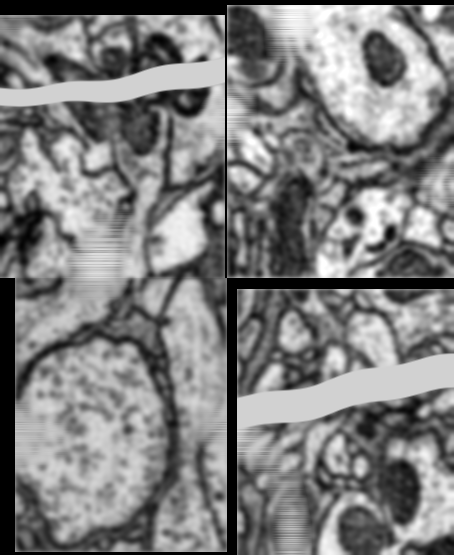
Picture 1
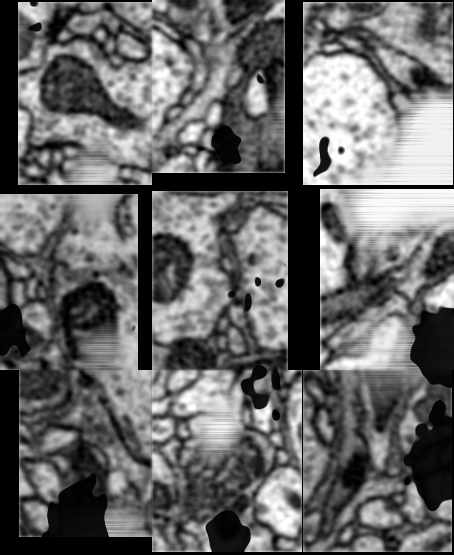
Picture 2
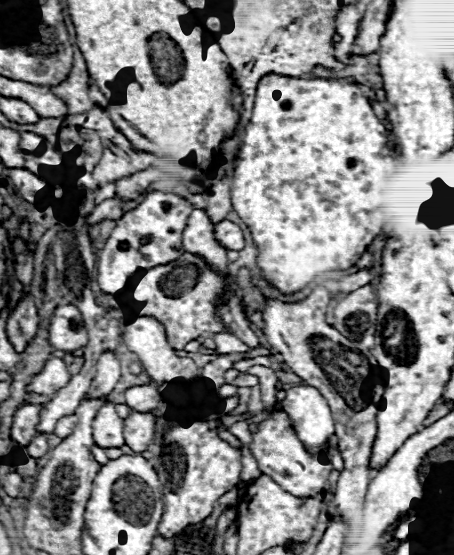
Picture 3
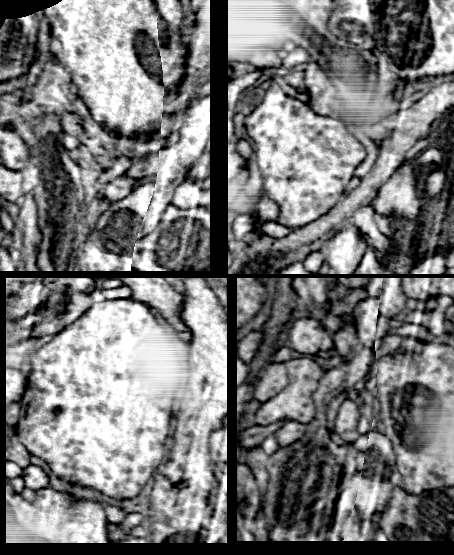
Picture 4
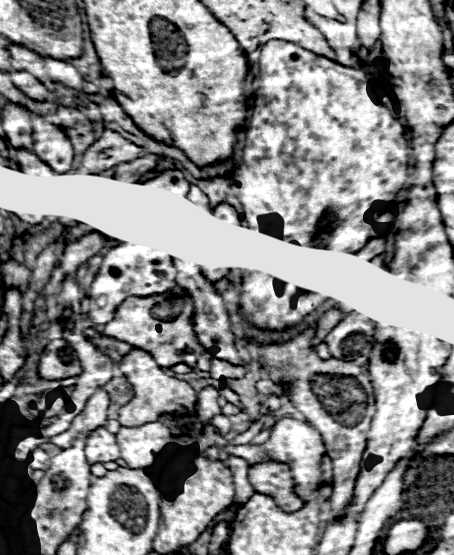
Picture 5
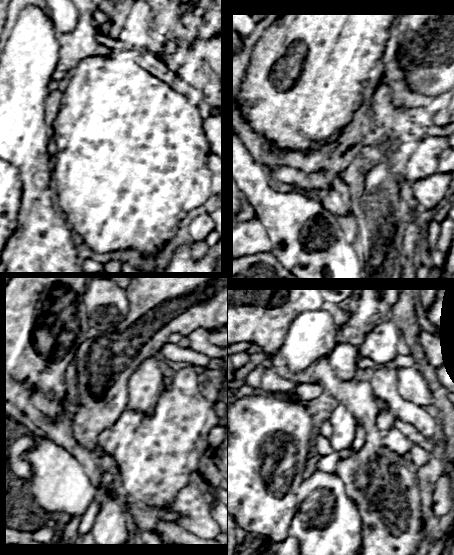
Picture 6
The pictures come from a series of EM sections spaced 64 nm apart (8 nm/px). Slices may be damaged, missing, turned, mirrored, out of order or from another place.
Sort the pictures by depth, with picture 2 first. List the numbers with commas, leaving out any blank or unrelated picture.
2, 4, 6, 1, 3, 5

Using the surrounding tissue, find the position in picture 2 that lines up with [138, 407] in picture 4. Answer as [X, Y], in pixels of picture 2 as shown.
[356, 162]

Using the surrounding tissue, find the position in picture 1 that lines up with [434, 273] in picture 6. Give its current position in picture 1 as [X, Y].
[240, 256]

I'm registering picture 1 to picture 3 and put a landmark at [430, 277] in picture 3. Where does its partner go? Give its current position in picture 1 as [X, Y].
[205, 542]

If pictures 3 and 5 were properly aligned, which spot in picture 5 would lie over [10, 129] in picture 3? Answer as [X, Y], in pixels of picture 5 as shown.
[17, 102]

